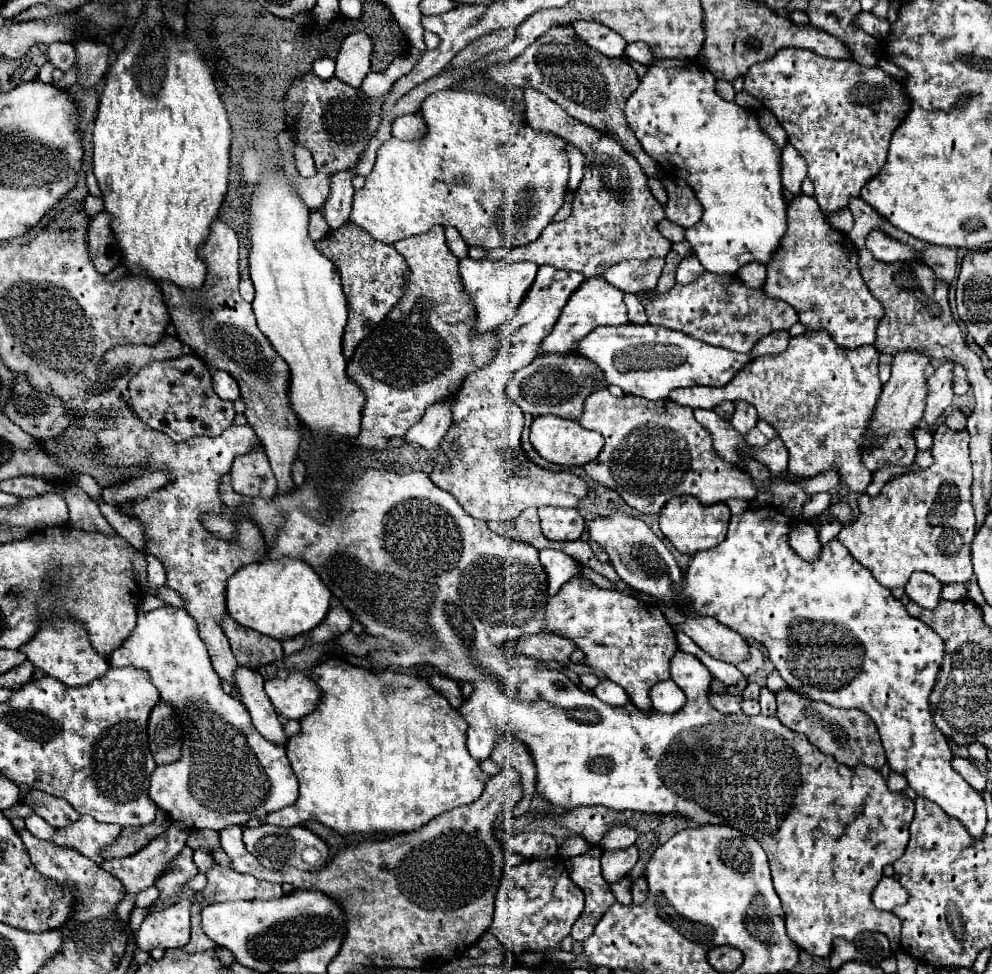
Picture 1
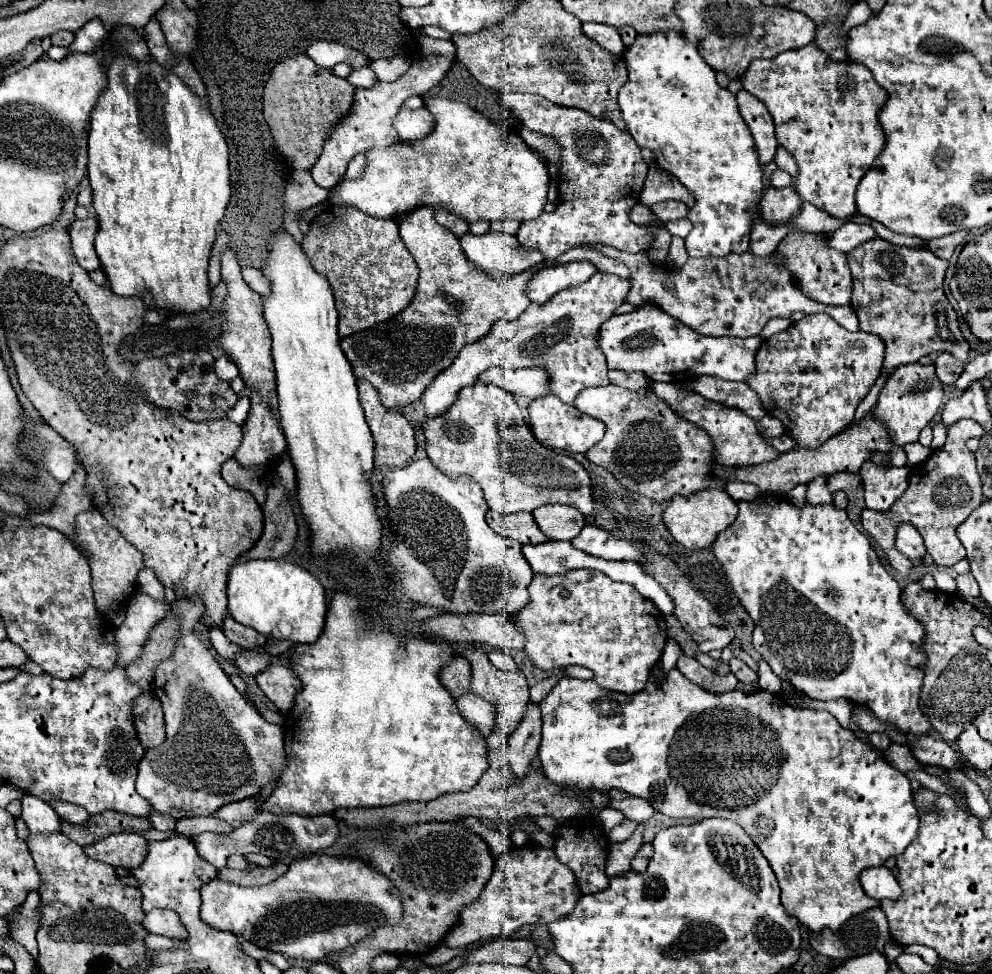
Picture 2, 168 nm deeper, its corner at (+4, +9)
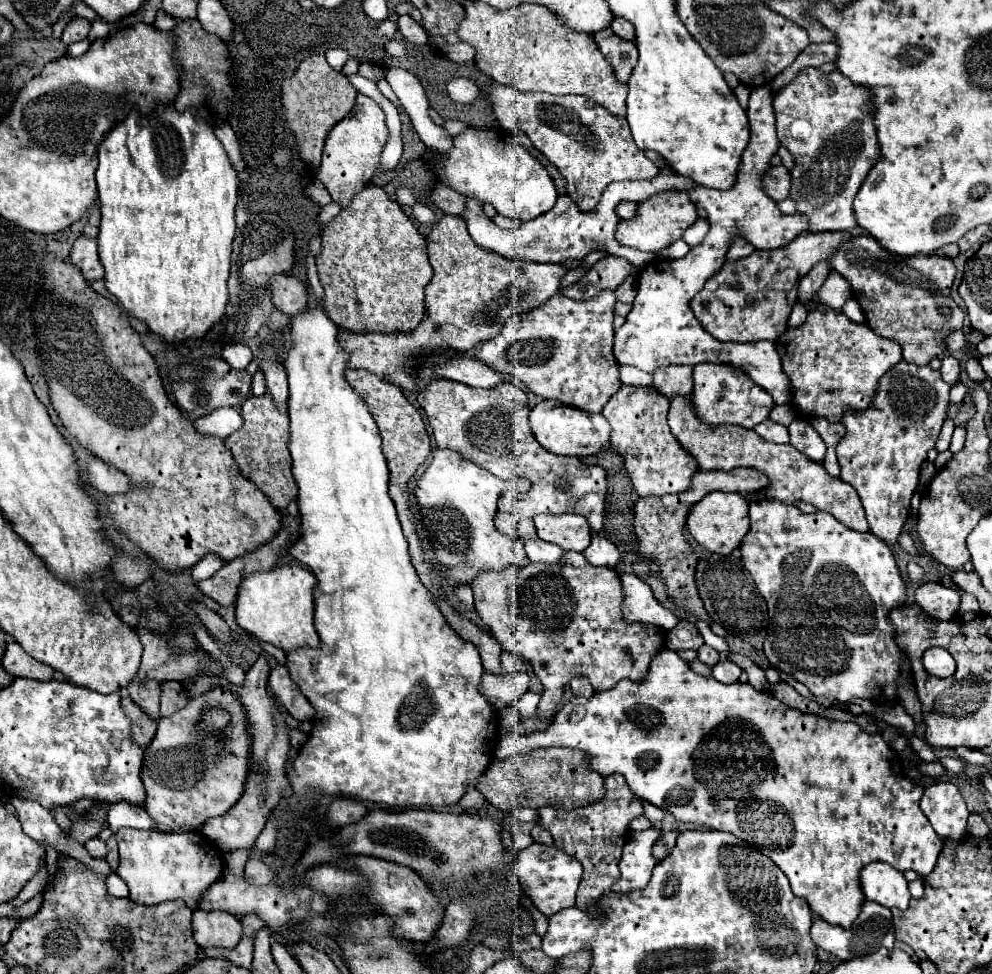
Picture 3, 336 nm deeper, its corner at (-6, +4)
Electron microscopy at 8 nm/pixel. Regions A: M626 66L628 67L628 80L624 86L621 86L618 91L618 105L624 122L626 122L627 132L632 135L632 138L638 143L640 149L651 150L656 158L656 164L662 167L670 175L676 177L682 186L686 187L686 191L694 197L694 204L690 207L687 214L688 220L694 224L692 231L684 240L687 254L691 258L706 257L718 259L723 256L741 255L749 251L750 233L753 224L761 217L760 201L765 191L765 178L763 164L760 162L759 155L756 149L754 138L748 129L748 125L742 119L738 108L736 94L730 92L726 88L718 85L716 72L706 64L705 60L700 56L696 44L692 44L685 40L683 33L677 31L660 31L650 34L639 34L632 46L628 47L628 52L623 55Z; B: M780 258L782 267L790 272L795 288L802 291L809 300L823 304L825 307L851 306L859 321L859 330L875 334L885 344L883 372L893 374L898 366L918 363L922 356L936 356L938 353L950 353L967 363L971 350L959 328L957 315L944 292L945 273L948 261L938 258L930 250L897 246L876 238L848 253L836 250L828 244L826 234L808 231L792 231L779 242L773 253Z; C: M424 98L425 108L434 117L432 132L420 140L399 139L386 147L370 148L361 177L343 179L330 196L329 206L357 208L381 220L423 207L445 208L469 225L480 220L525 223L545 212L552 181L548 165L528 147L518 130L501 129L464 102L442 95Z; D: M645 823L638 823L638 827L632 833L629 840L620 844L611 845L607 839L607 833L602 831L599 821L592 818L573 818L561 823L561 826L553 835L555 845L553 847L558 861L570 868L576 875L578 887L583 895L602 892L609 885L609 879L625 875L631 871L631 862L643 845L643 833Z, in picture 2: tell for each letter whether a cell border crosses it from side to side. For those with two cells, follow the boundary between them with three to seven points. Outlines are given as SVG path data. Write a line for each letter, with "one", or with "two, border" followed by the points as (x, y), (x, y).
A: one
B: two, border (846, 253), (845, 257), (852, 279), (851, 305)
C: one
D: two, border (610, 844), (604, 867), (605, 875), (609, 878)

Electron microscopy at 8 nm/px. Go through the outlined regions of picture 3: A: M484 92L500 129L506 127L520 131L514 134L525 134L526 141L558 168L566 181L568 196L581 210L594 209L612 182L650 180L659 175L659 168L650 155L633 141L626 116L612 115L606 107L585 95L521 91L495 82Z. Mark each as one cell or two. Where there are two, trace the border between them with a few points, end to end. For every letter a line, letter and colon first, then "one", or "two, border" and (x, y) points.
A: one

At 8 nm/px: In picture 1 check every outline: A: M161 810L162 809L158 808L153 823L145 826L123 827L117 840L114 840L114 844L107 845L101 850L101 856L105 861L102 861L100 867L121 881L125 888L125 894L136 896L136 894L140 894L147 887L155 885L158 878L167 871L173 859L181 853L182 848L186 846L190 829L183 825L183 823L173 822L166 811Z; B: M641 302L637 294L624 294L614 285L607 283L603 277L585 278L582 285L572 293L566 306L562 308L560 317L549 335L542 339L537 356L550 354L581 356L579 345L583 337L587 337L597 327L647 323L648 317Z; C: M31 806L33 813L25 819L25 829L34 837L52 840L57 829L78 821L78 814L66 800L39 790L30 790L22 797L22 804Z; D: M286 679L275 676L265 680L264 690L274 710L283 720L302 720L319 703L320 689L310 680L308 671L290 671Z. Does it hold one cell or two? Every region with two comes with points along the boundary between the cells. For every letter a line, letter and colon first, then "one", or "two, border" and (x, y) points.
A: two, border (173, 823), (136, 852), (128, 856), (107, 858), (105, 860)
B: two, border (624, 294), (623, 300), (629, 322)
C: two, border (33, 812), (39, 814), (56, 830)
D: one

